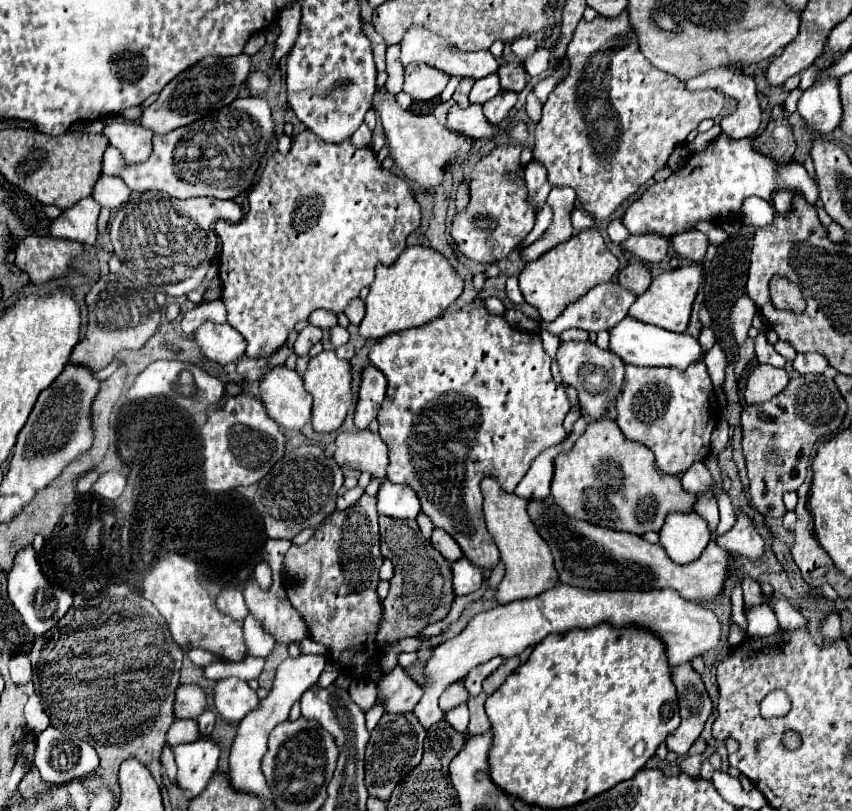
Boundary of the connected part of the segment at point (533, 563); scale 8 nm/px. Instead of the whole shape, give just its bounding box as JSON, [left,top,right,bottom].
[481,477,559,603]

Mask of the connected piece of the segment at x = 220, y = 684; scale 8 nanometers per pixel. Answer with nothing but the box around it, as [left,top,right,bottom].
[213,679,259,723]

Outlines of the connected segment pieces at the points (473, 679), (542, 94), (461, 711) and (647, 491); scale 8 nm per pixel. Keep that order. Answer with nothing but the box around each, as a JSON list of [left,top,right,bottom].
[[463,657,505,697],[533,59,569,103],[445,703,469,733],[551,417,715,535]]

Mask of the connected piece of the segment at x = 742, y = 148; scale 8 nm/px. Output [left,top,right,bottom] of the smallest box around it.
[623,133,819,237]

